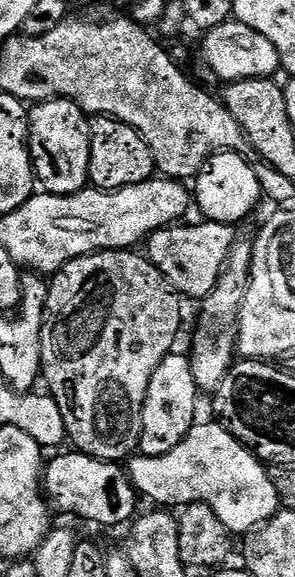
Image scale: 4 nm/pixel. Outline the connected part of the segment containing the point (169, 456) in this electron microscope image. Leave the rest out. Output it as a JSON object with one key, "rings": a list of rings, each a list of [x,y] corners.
{"rings":[[[218,421],[211,423],[196,422],[181,445],[177,449],[171,449],[161,457],[149,457],[142,453],[136,454],[129,463],[129,474],[131,483],[140,496],[152,499],[152,504],[158,505],[163,509],[182,509],[189,503],[204,503],[225,521],[225,525],[232,533],[250,533],[257,527],[262,527],[279,510],[279,494],[271,480],[270,470],[261,462],[258,455],[234,439],[230,433]]]}

